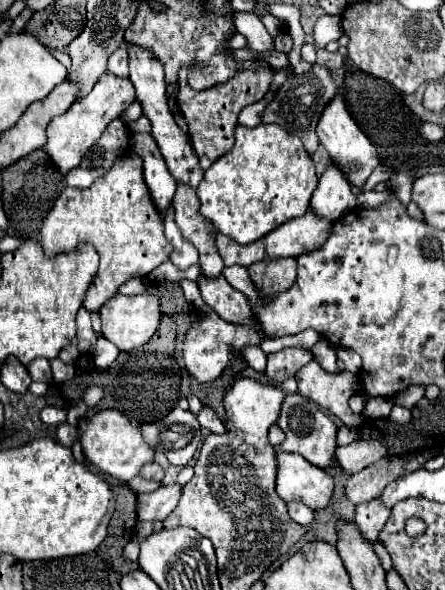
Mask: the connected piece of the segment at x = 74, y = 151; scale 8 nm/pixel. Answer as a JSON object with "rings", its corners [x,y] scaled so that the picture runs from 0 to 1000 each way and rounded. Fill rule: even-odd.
{"rings":[[[254,125],[227,129],[227,136],[218,136],[209,153],[191,166],[164,173],[146,193],[137,193],[110,207],[101,258],[106,258],[110,271],[119,275],[119,281],[142,298],[155,295],[160,288],[178,285],[187,264],[218,241],[227,224],[240,217],[240,210],[249,203],[267,200],[267,193],[299,173],[303,173],[303,149],[290,136],[263,136],[263,129],[254,129]]]}

